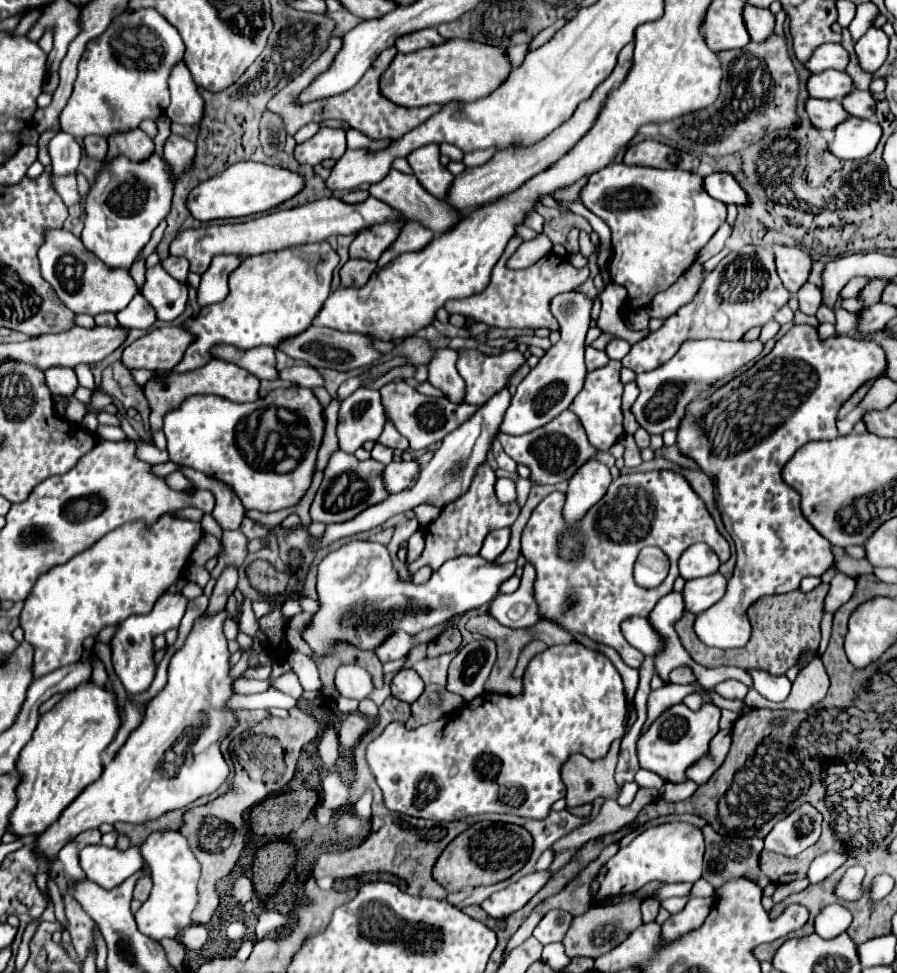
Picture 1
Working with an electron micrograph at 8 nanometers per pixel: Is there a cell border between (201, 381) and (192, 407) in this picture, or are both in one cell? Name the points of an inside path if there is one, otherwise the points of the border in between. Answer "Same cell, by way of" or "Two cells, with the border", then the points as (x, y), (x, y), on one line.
Two cells, with the border (166, 414), (174, 410), (174, 408), (178, 408), (181, 402), (184, 402), (189, 396), (202, 394), (225, 398)

